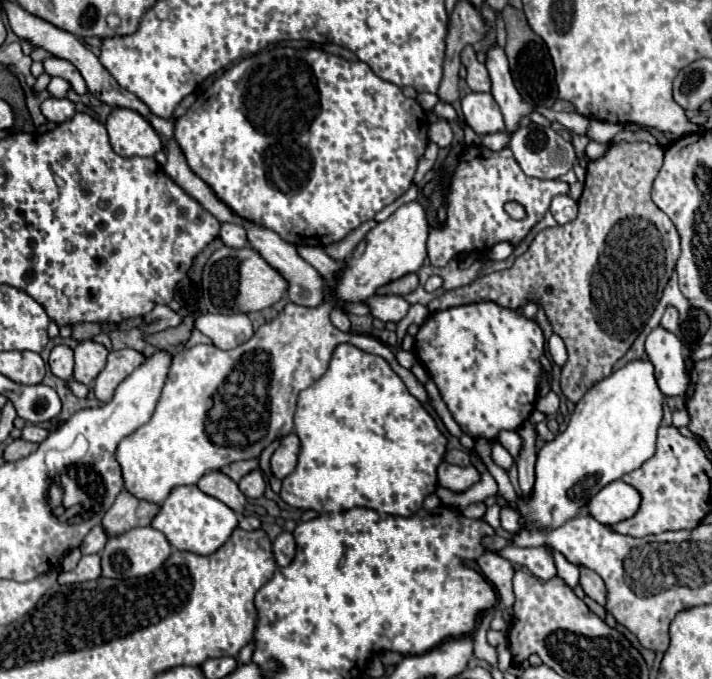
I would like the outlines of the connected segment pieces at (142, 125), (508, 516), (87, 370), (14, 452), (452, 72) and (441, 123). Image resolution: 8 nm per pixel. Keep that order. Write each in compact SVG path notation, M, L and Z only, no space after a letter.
M113 109L105 121L109 143L121 157L153 157L163 149L161 137L149 121L131 109Z
M507 505L501 509L501 527L507 529L509 533L519 531L519 515L513 509L509 509Z
M81 341L75 347L75 373L73 379L91 385L95 381L95 377L99 375L99 371L105 367L107 363L107 355L109 351L95 341Z
M15 439L15 441L11 441L11 443L5 447L3 457L5 457L5 461L17 461L17 459L27 457L29 453L37 451L37 447L39 447L37 443L29 443L29 441L23 441L23 439Z
M459 1L449 15L449 27L445 37L445 61L443 61L443 79L439 85L439 99L453 103L459 99L459 55L465 45L477 43L487 31L481 13L467 1Z
M439 119L437 123L431 123L429 127L429 141L437 143L439 147L449 147L453 139L453 133L451 133L451 127L445 119Z

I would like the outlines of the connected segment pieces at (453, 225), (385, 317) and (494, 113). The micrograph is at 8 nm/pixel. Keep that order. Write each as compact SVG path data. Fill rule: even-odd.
M483 145L467 147L451 175L447 175L443 167L435 169L435 177L423 187L423 197L431 197L435 185L443 181L447 181L447 187L443 189L445 193L443 207L447 209L447 219L441 227L429 227L427 237L429 261L451 261L453 257L465 251L483 253L497 241L513 241L513 245L517 245L529 233L529 229L545 215L555 195L569 195L569 183L563 183L559 179L555 181L533 179L521 173L521 167L517 165L509 147L501 151L491 151L489 147ZM509 201L517 201L519 205L525 207L527 217L523 221L515 221L507 215L505 203Z
M373 295L367 299L367 305L371 307L371 315L381 319L383 323L387 321L399 323L409 311L409 303L399 295L385 295L385 297Z
M469 93L461 99L465 123L477 133L499 133L505 129L503 113L491 93Z

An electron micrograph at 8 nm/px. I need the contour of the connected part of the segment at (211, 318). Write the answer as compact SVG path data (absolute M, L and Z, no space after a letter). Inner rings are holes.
M243 313L235 315L203 315L195 327L207 335L219 349L235 349L253 337L251 321Z

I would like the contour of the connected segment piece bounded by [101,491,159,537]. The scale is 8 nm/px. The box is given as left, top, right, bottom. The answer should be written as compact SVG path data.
M121 491L113 507L103 515L101 527L107 537L117 537L135 527L149 525L157 509L159 505L149 505L149 501L137 501L135 497L129 497L129 493Z

